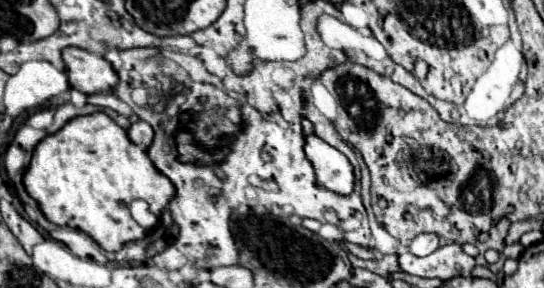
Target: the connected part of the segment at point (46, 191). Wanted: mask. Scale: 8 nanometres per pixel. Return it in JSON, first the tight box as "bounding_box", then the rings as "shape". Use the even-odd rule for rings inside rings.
{"bounding_box":[24,112,176,252],"shape":[[[104,112],[78,116],[56,134],[46,136],[34,150],[24,174],[24,186],[50,222],[86,232],[108,252],[116,252],[126,242],[146,236],[144,228],[130,216],[132,200],[146,200],[150,210],[160,216],[176,194],[174,184],[158,172],[146,150],[132,144],[126,130]],[[48,154],[54,154],[54,168],[50,168],[52,156]]]}

